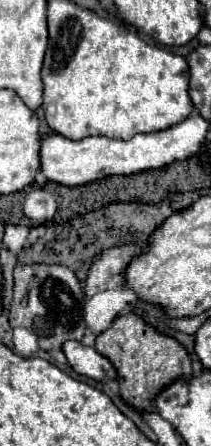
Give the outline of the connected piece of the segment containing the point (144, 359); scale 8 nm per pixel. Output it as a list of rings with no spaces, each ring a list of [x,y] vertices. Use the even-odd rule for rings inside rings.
[[[122,315],[118,317],[98,339],[96,339],[96,351],[104,355],[118,373],[118,391],[120,397],[138,411],[154,413],[154,397],[168,387],[176,379],[186,379],[192,375],[190,357],[186,349],[174,341],[172,337],[156,333],[150,325],[146,325],[136,315]]]

